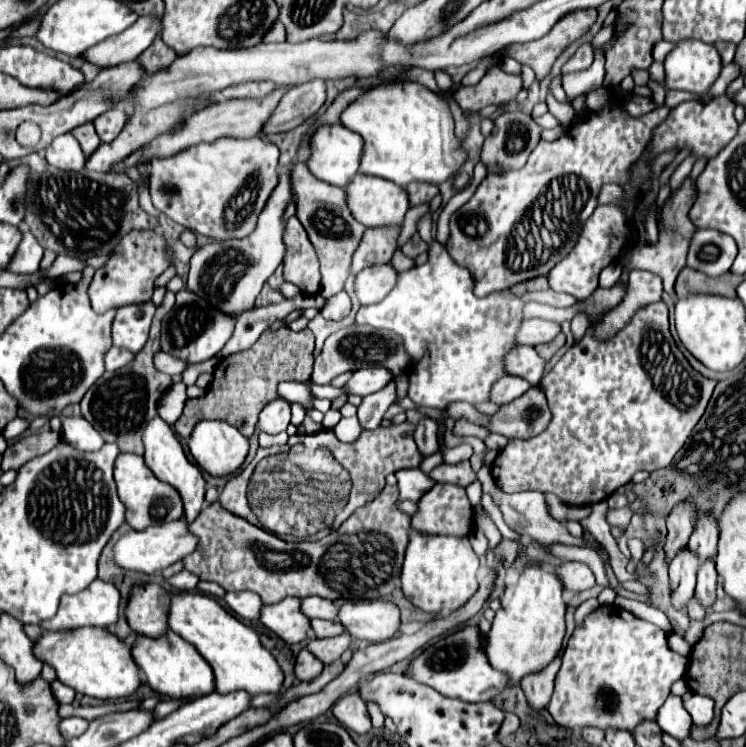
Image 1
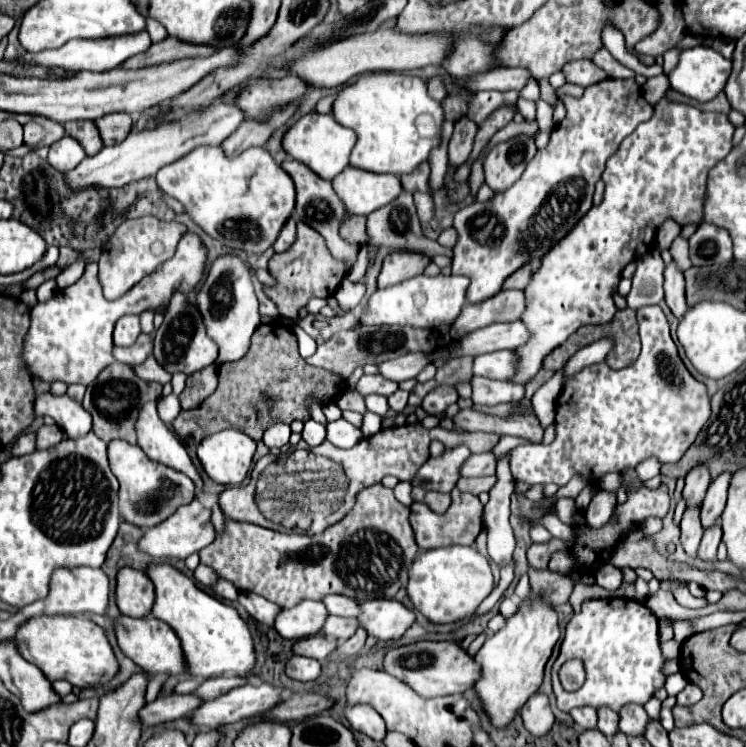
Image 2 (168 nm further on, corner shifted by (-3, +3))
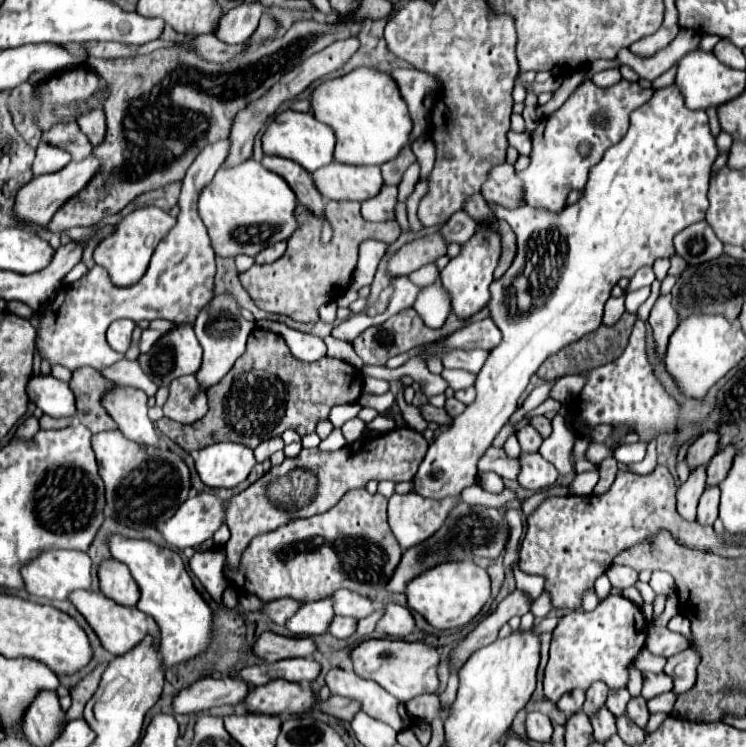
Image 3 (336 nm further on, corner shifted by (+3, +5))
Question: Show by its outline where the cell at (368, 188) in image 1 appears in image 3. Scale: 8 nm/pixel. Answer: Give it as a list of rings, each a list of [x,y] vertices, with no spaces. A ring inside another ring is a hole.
[[[332,161],[312,173],[316,189],[322,197],[336,201],[366,201],[374,197],[384,185],[380,167],[354,167]]]

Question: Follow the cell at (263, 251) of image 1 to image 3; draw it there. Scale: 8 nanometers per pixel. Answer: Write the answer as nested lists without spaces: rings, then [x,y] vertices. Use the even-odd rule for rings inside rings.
[[[222,295],[222,297],[214,297],[196,317],[194,321],[194,333],[204,349],[204,359],[202,359],[202,367],[196,373],[196,381],[200,385],[200,389],[210,389],[212,385],[216,385],[236,363],[236,359],[244,353],[244,345],[248,335],[254,329],[254,321],[246,321],[242,319],[236,301],[230,295]]]

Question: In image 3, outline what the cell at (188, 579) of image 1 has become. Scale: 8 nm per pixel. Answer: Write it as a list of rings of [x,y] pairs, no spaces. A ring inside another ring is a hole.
[[[218,549],[206,553],[194,553],[194,557],[190,559],[190,569],[202,581],[202,585],[216,603],[222,603],[222,591],[226,589],[224,561],[226,561],[224,553]]]

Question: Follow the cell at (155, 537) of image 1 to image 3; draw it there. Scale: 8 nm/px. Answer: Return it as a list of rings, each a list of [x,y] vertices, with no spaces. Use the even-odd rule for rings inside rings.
[[[198,493],[182,503],[176,515],[160,527],[160,533],[168,545],[186,549],[212,539],[222,523],[224,501],[214,493]]]

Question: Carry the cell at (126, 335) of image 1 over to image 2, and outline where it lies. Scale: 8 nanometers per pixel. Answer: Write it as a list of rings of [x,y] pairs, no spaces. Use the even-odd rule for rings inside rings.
[[[124,315],[118,319],[118,323],[114,327],[114,345],[128,347],[138,339],[140,333],[142,333],[140,317],[138,315]]]

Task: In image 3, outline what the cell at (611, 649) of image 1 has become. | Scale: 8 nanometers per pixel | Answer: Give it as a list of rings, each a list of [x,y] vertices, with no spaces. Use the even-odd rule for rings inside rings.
[[[610,595],[594,611],[570,611],[560,617],[552,631],[550,661],[544,675],[544,695],[556,703],[564,691],[588,689],[592,681],[604,681],[610,689],[628,685],[628,665],[634,663],[646,641],[646,621],[642,611],[622,595]]]

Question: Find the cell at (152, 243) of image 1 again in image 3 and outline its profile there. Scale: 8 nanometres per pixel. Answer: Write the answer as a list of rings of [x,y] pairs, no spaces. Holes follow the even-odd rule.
[[[148,205],[148,207],[140,207],[136,211],[132,211],[130,215],[126,215],[120,223],[114,235],[106,237],[104,241],[98,243],[96,251],[94,251],[94,261],[96,265],[104,267],[110,273],[112,283],[126,287],[126,285],[134,285],[140,281],[140,277],[146,273],[150,257],[156,249],[156,245],[160,243],[160,239],[176,225],[176,219],[170,217],[166,211],[158,209],[156,205]]]

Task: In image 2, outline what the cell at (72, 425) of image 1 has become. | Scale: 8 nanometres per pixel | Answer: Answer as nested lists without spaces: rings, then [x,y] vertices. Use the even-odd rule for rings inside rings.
[[[44,393],[34,401],[34,415],[46,417],[50,415],[66,433],[68,439],[84,437],[92,431],[92,417],[88,411],[68,395],[54,397],[52,393]]]

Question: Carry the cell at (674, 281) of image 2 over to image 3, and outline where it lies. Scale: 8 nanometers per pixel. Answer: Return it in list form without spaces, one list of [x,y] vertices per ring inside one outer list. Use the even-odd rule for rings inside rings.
[[[670,295],[658,297],[658,301],[654,303],[654,307],[648,318],[650,327],[652,327],[652,337],[654,337],[654,349],[658,357],[664,357],[666,353],[666,345],[668,345],[668,337],[674,333],[674,329],[678,327],[678,315],[672,309],[670,303]]]

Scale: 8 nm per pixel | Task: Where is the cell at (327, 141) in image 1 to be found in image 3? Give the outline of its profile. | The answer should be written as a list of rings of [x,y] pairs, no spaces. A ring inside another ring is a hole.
[[[282,111],[274,117],[274,121],[268,125],[266,133],[262,135],[262,151],[266,155],[276,155],[276,157],[288,157],[296,161],[298,165],[304,165],[308,173],[314,173],[316,169],[328,165],[334,161],[334,145],[336,145],[336,135],[330,127],[324,123],[316,121],[314,115],[308,113],[298,113],[298,111]]]

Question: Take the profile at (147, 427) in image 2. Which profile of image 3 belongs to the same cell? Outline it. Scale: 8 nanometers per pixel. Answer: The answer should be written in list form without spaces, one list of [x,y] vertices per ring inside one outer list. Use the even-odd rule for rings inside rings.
[[[112,387],[102,397],[102,407],[114,419],[118,429],[142,445],[158,445],[154,423],[148,419],[148,397],[140,389]]]

